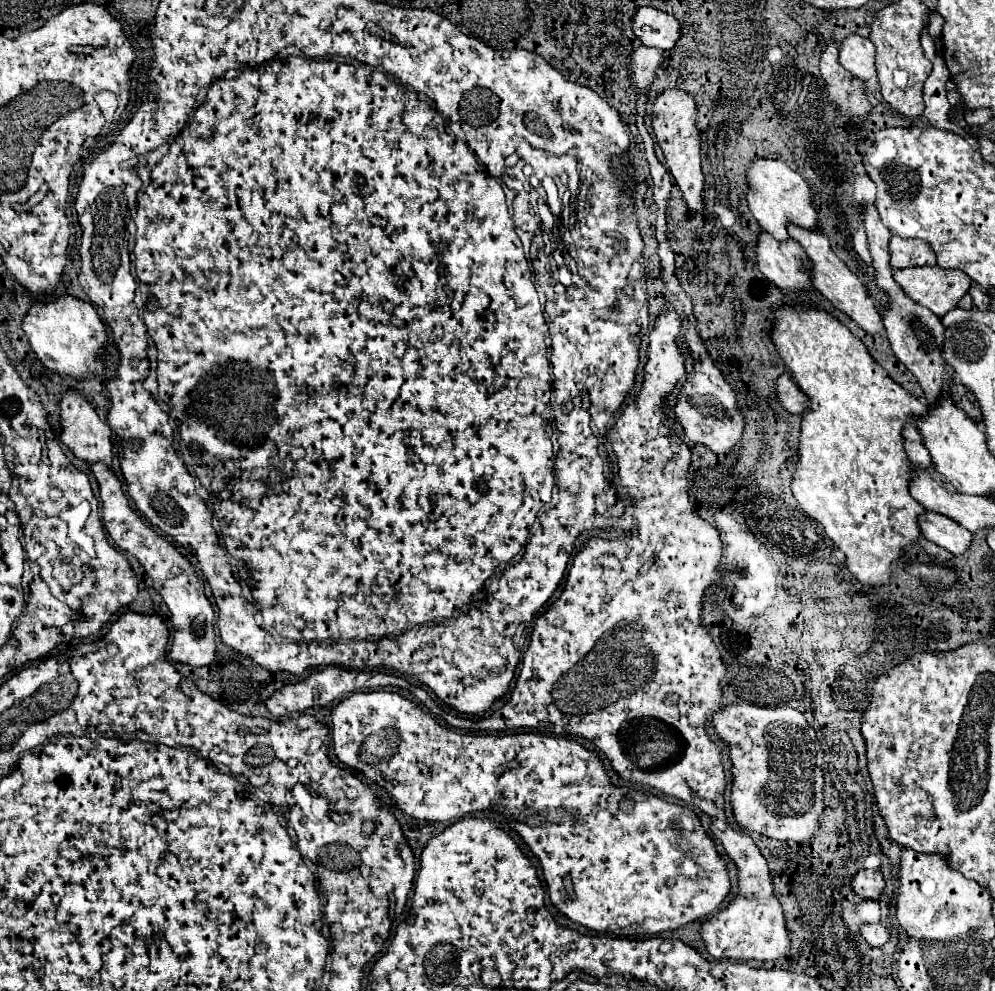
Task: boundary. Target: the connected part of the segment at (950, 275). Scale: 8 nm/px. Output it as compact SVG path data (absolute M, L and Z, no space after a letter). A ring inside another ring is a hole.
M941 266L895 270L895 280L909 298L927 306L937 316L945 316L957 308L959 300L971 288L971 278L965 276L965 272Z

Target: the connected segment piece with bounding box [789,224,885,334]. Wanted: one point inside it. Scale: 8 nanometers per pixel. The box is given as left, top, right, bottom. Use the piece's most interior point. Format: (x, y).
(842, 287)

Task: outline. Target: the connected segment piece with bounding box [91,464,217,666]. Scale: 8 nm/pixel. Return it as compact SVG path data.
M93 464L91 470L99 482L99 492L101 492L101 502L103 502L103 524L109 536L115 540L117 548L133 554L143 564L149 578L153 580L155 590L163 596L171 612L173 644L169 648L169 658L175 662L191 664L191 666L211 664L217 656L215 630L213 630L215 614L205 596L205 580L197 574L191 562L183 558L181 552L165 536L159 536L151 526L147 526L139 518L139 514L131 508L129 498L123 494L121 482L105 464Z

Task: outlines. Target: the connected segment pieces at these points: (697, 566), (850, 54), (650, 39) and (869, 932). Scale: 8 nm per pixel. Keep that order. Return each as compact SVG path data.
M665 302L663 310L657 314L655 318L655 328L653 332L649 334L649 346L647 346L647 362L645 362L645 368L643 368L643 382L641 382L641 390L639 394L625 406L625 410L621 412L619 420L615 422L615 426L607 432L607 442L611 444L615 456L617 456L617 464L619 464L619 476L621 476L621 482L623 486L627 488L629 496L633 498L633 506L635 506L635 528L631 532L631 544L623 544L623 538L613 538L613 540L605 540L601 536L593 536L585 542L585 546L577 552L577 556L573 558L573 564L571 564L571 570L567 574L567 580L565 580L565 588L561 592L561 596L543 612L543 616L537 618L535 622L535 628L533 628L533 634L531 634L531 644L523 656L523 662L521 662L521 672L515 680L515 686L513 686L513 692L509 694L509 700L497 710L493 712L489 718L465 718L465 716L459 716L459 714L453 714L449 710L443 710L439 706L433 704L433 698L431 694L417 686L417 684L411 684L407 678L403 676L395 676L395 674L385 674L385 672L371 672L371 670L347 670L347 668L341 668L341 666L325 666L325 668L319 668L319 670L313 670L309 672L309 676L301 682L295 682L295 684L287 684L283 688L279 688L265 704L269 708L271 714L275 716L293 716L297 712L303 712L311 706L327 706L331 704L333 700L337 698L345 698L353 692L369 692L369 690L379 690L379 688L385 688L385 686L401 686L401 688L407 688L411 694L415 694L431 712L433 716L441 716L449 726L453 728L459 728L459 730L469 730L469 732L495 732L495 730L515 730L515 728L537 728L541 722L549 722L553 724L553 734L575 734L575 736L583 736L587 740L591 740L595 744L595 748L611 760L613 768L619 772L621 778L629 780L629 782L635 782L635 784L645 784L645 786L651 786L651 788L657 788L661 792L665 792L667 796L675 796L687 804L693 804L697 806L699 810L703 810L705 814L711 816L713 824L711 824L711 832L715 838L719 838L719 842L725 846L725 850L729 852L729 856L735 860L737 868L739 868L739 894L737 898L723 910L719 910L715 916L711 916L707 922L703 922L703 928L701 928L701 938L705 940L705 946L709 950L709 954L715 958L715 960L723 960L723 958L731 958L731 960L761 960L761 962L775 962L779 958L785 958L791 954L791 936L789 936L789 928L787 928L787 920L785 920L785 914L783 914L783 906L779 904L777 896L775 896L775 890L773 890L773 874L769 872L769 866L761 854L761 850L757 848L757 844L753 842L753 838L745 832L735 832L729 824L727 824L727 816L725 816L725 788L727 788L727 776L725 776L725 766L723 766L723 760L721 760L721 746L717 742L713 742L705 730L709 718L719 712L723 708L721 704L721 698L723 698L723 680L725 680L725 664L721 660L721 654L719 654L719 648L717 644L713 642L709 630L705 628L703 624L703 618L701 618L701 606L703 606L703 596L705 592L711 588L711 586L721 586L723 584L723 572L719 570L719 562L721 562L721 540L719 540L719 532L715 526L711 526L705 518L699 516L695 504L691 502L691 496L689 496L689 486L691 486L691 480L689 480L689 466L691 466L691 448L677 436L677 432L665 432L665 418L663 418L663 408L665 408L665 396L669 396L675 386L685 378L685 354L681 350L681 326L683 326L683 318L681 314L675 310L675 306L671 302Z
M859 34L847 36L839 48L839 64L863 82L873 80L877 76L875 44Z
M641 6L633 18L633 30L645 46L671 52L681 36L681 24L671 14L651 6Z
M881 922L879 924L865 924L861 928L861 934L871 946L879 946L879 948L885 946L893 938L891 928L887 924L881 924Z

